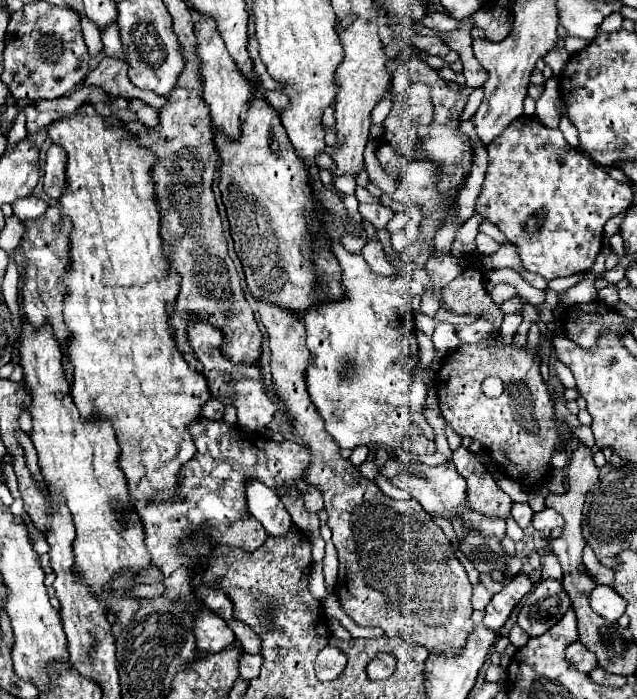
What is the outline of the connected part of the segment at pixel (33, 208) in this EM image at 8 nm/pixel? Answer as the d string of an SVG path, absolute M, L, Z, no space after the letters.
M25 197L25 199L17 199L11 207L19 219L37 219L45 213L47 203L37 197Z

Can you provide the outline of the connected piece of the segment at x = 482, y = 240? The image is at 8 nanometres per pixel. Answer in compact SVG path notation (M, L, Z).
M479 233L479 235L477 235L477 251L479 251L479 253L491 255L491 253L495 253L497 249L499 249L499 243L495 243L489 235L485 235L485 233Z

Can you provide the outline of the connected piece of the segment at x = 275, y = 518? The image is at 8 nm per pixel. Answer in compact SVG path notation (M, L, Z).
M249 479L245 481L245 497L249 513L265 527L269 535L281 535L289 531L289 525L293 521L273 489L257 479Z

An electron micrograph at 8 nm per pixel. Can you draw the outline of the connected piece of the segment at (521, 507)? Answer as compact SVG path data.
M515 503L513 509L511 509L511 515L513 515L513 519L517 521L517 525L519 525L521 529L525 529L525 527L529 527L529 523L531 523L533 511L531 511L531 507L529 507L527 503Z

